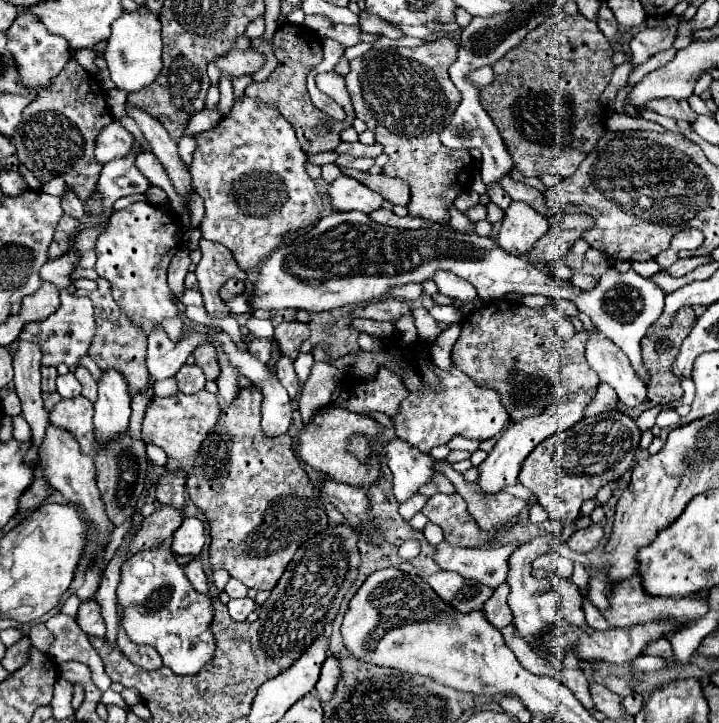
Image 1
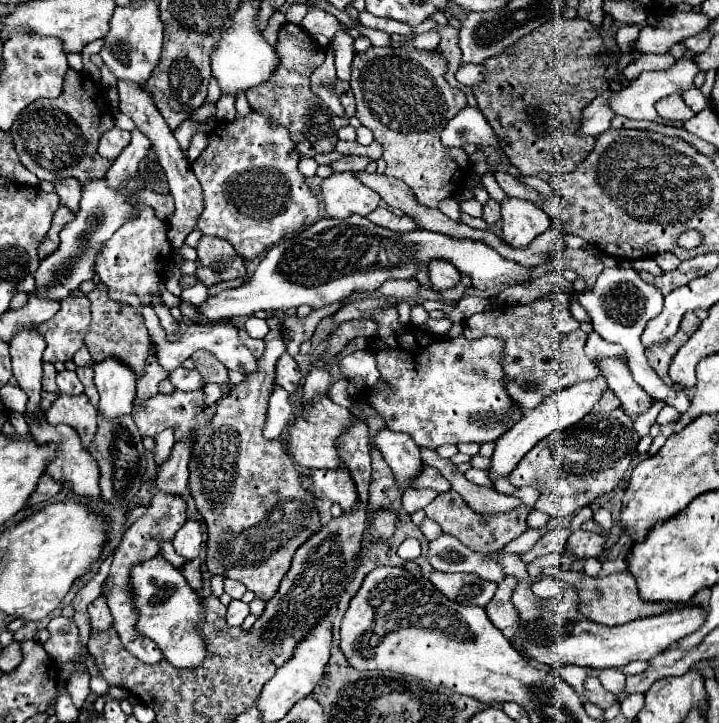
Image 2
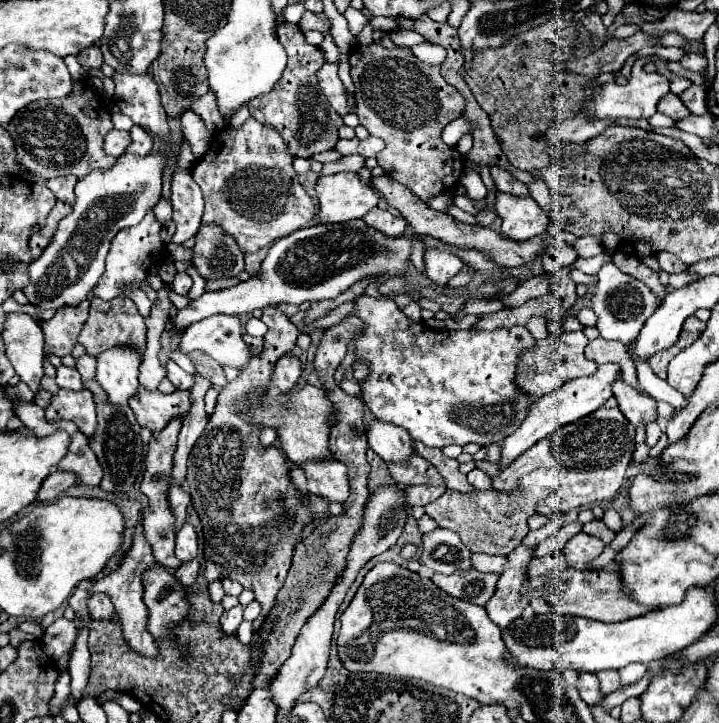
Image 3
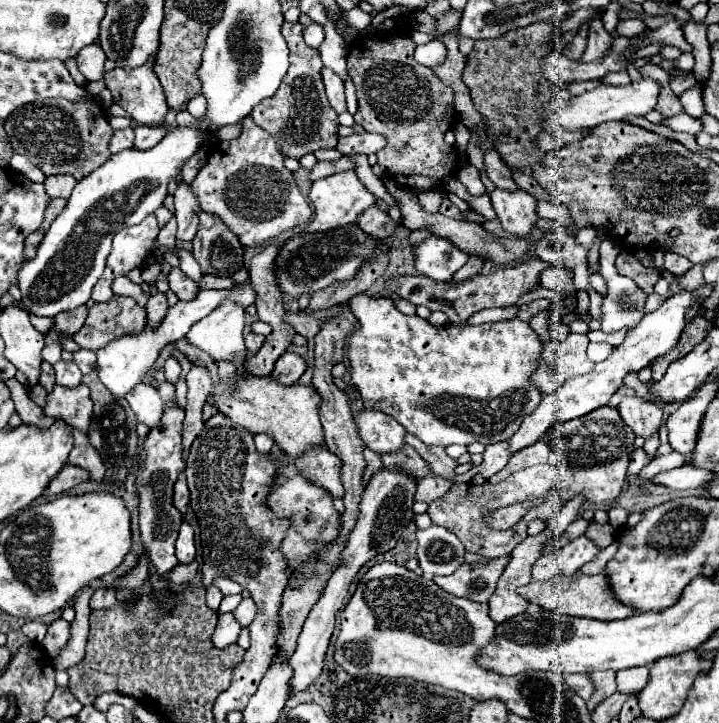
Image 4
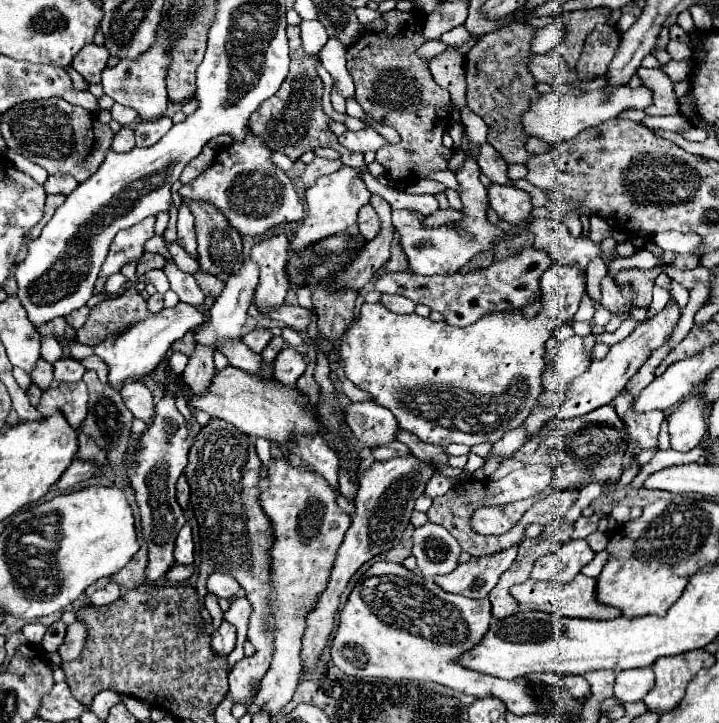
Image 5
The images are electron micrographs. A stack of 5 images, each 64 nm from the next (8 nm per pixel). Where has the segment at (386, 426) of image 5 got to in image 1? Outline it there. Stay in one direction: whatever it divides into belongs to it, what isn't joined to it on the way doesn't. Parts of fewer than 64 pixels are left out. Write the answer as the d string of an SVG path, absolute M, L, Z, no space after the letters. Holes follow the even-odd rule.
M400 438L386 444L386 458L394 476L394 496L400 504L418 494L418 490L432 482L434 474L438 474L436 460L432 456L412 450L412 446Z

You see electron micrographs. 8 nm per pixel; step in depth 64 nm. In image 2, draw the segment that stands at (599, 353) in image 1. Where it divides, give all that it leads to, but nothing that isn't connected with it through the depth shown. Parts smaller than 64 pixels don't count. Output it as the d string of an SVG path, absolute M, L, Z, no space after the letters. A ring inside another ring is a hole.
M608 356L608 358L600 358L594 360L596 368L602 372L602 376L608 382L608 388L616 392L618 400L622 402L624 412L630 418L636 418L638 414L646 412L652 406L652 398L648 392L644 392L636 380L632 378L628 364L624 358L620 356Z

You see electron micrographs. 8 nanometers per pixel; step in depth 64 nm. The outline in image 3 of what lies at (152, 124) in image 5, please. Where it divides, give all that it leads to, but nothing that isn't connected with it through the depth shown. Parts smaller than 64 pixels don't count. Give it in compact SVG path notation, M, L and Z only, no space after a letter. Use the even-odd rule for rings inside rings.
M134 126L134 128L130 130L130 136L132 141L126 149L127 153L137 156L145 156L153 149L154 138L152 138L144 128Z

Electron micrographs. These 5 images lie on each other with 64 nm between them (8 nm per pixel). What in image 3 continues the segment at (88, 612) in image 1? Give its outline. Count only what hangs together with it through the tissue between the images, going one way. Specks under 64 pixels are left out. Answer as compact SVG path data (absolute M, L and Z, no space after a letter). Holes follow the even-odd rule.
M92 594L92 598L88 600L88 610L96 620L112 618L112 602L108 602L106 594Z

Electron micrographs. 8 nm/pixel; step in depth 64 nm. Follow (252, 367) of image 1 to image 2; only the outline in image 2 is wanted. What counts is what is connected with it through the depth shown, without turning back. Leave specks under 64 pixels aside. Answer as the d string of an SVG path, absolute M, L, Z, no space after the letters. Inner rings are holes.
M144 308L142 310L142 316L144 316L144 322L146 322L146 328L148 328L148 334L150 334L150 342L152 342L152 352L156 356L156 362L170 374L172 370L176 370L178 366L182 366L184 360L188 360L196 350L208 350L212 352L228 370L238 370L242 374L256 374L258 372L258 366L256 366L256 358L252 356L252 352L240 344L238 340L238 328L234 324L218 324L218 326L202 326L202 324L194 324L190 326L176 342L170 342L166 338L166 332L164 328L160 326L160 320L156 316L154 310L150 308ZM272 386L270 390L270 402L266 410L266 424L264 424L264 438L274 440L280 438L286 426L292 420L292 404L288 398L288 392L280 386Z

